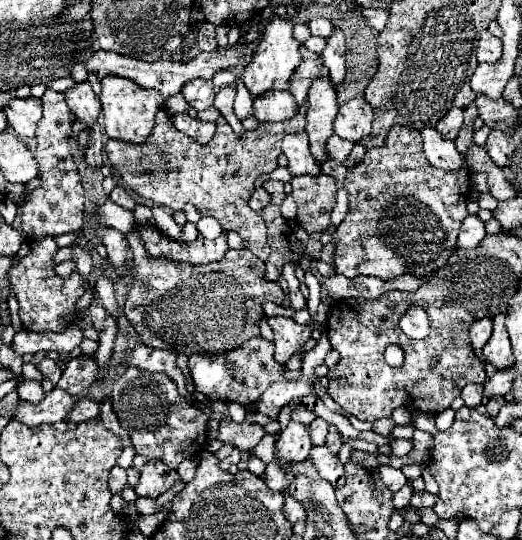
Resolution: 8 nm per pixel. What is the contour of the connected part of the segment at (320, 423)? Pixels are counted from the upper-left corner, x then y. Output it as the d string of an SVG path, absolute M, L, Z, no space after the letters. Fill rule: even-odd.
M317 417L311 423L311 439L313 439L313 445L323 445L325 439L327 439L327 433L329 433L329 423L325 419Z

